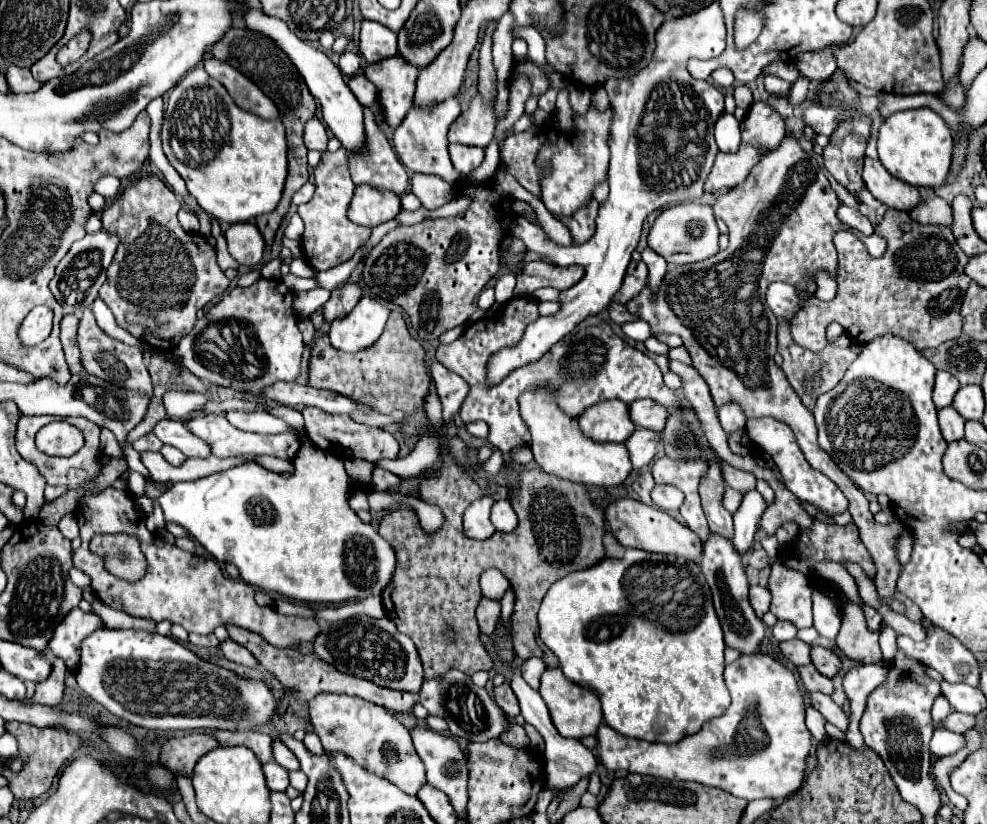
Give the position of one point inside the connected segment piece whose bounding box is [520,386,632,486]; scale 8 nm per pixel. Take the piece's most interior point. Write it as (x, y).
(559, 447)

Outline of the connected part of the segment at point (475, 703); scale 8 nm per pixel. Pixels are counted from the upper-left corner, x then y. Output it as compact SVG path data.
M450 670L438 680L424 680L420 690L420 704L430 714L446 718L450 734L456 736L460 742L492 740L498 738L508 728L508 718L504 716L504 712L500 712L500 708L488 696L488 692L484 688L478 688L470 680L470 676L462 674L460 670Z

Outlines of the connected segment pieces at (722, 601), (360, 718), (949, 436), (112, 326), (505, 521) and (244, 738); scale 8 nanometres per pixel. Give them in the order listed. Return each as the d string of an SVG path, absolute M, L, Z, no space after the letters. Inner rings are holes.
M720 536L708 538L708 544L704 544L704 558L702 558L702 572L710 584L716 616L724 630L724 642L730 648L736 648L742 656L758 654L764 640L764 622L754 614L750 602L748 602L748 580L746 572L742 568L742 560L732 548L730 540L720 540Z
M323 692L310 702L310 720L326 752L344 752L358 766L396 784L408 796L416 796L426 782L420 756L414 750L408 730L382 706L346 694Z
M952 406L938 410L938 420L940 420L940 430L946 442L956 442L964 438L964 418Z
M96 298L96 300L94 300L92 312L94 312L94 316L96 316L98 326L100 326L108 336L112 336L112 338L116 338L116 340L120 340L120 342L124 342L124 344L128 344L128 346L136 346L136 348L140 348L140 350L144 352L142 342L140 342L138 338L134 338L130 332L126 332L122 326L116 324L114 314L112 314L110 308L102 302L102 298Z
M508 500L494 502L494 506L492 506L492 524L496 526L496 530L502 530L502 532L512 532L518 526L516 512L512 510L512 504Z
M218 730L216 738L218 738L220 746L246 746L246 748L250 748L262 764L272 760L272 738L268 734Z

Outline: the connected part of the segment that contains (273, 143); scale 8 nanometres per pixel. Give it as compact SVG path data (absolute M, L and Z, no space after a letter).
M202 64L168 92L160 138L168 162L184 178L188 192L218 220L246 222L278 206L288 152L282 122L262 120L240 110L226 88L206 74Z

